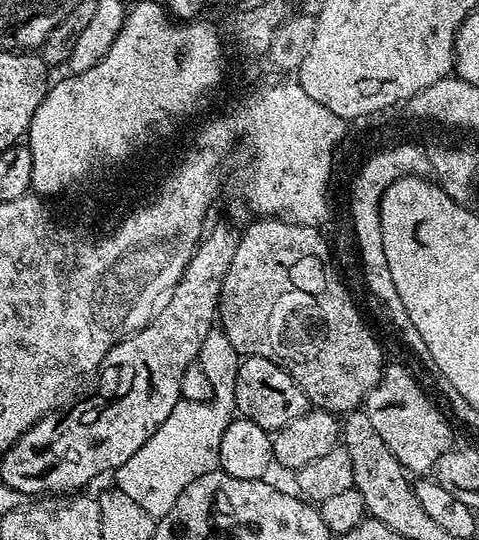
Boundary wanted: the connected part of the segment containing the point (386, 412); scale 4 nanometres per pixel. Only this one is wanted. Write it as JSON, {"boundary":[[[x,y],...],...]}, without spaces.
{"boundary":[[[387,365],[376,388],[368,392],[364,411],[403,470],[414,476],[426,476],[455,445],[454,434],[450,431],[451,419],[439,406],[426,395],[425,388],[404,367]]]}

